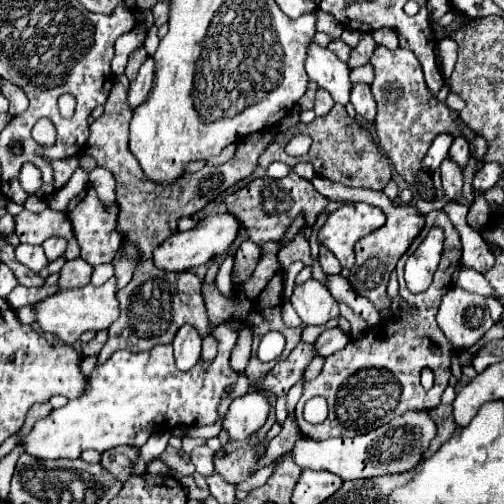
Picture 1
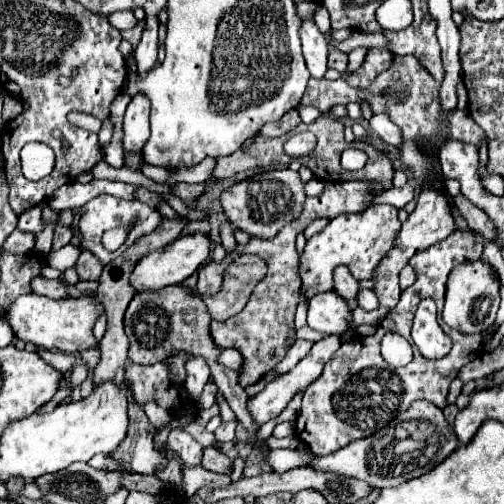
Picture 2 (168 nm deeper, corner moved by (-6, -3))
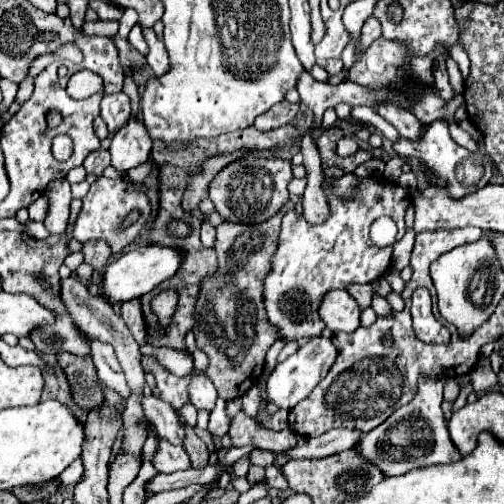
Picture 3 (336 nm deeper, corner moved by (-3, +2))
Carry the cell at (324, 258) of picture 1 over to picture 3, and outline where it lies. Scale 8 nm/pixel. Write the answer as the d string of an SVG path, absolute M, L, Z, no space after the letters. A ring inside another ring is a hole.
M351 285L351 289L347 289L351 293L351 297L359 303L361 309L367 309L371 307L371 299L375 295L373 287L371 285Z

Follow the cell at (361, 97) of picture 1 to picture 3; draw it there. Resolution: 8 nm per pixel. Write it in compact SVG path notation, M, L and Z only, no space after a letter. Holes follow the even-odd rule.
M435 121L435 123L431 123L429 129L427 129L427 135L423 137L421 143L413 143L413 141L409 141L409 139L401 139L401 141L397 141L393 147L395 147L395 151L397 151L401 157L411 157L411 159L419 159L419 161L423 161L423 163L425 163L425 165L427 165L427 167L429 167L439 179L445 181L445 189L449 191L449 197L451 197L451 199L463 199L465 195L475 193L477 189L485 187L485 185L491 181L491 173L493 173L493 169L491 169L489 163L485 165L485 177L483 177L483 179L479 181L479 185L475 185L475 187L461 185L461 183L455 179L455 165L457 165L461 159L465 159L465 157L469 155L469 151L467 151L465 147L459 147L459 145L451 139L445 121Z

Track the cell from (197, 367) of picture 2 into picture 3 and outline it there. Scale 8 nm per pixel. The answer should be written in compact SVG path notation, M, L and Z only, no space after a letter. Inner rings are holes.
M195 375L195 377L191 379L189 397L191 397L191 403L193 403L197 409L205 409L207 413L211 413L213 407L215 407L215 401L217 401L217 391L215 391L215 387L211 385L211 381L207 381L207 379L201 377L201 375Z

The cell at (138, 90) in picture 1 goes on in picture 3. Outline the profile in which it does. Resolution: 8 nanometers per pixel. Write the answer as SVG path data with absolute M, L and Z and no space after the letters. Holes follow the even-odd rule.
M139 119L129 121L111 139L111 167L119 173L127 173L133 167L143 165L151 153L151 137Z

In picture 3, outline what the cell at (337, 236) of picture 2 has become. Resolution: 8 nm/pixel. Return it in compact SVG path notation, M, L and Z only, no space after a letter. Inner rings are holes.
M379 177L359 179L357 191L351 199L337 197L323 179L323 191L329 203L329 219L321 225L311 225L303 215L287 211L281 221L279 245L271 261L271 271L263 287L263 303L267 309L269 325L277 327L279 339L283 341L303 341L319 337L325 323L319 317L319 305L331 289L347 289L351 283L369 283L391 269L393 245L377 247L369 237L371 215L391 217L397 227L397 241L405 235L405 211L411 205L411 193L401 189L397 183Z

